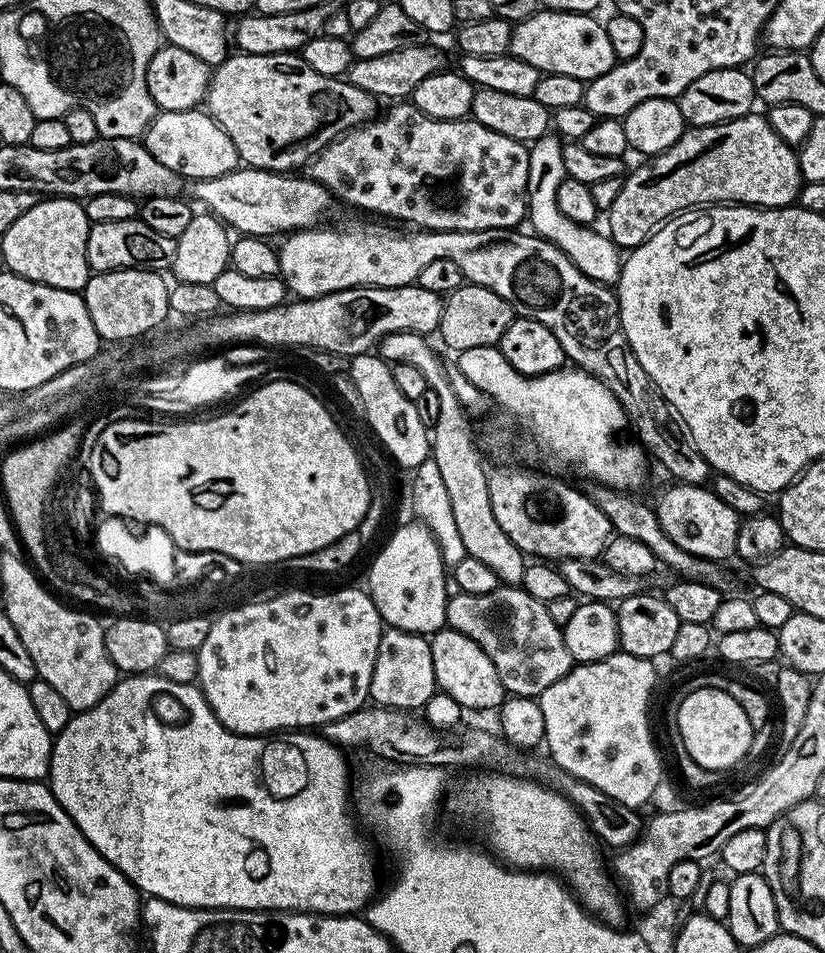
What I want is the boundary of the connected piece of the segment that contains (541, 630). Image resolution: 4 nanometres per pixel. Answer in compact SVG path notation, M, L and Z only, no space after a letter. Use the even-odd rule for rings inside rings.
M501 586L490 594L453 591L444 622L486 650L486 658L494 662L505 693L512 696L543 697L574 666L570 650L566 650L563 628L554 626L548 605L538 598L530 598L523 587Z

